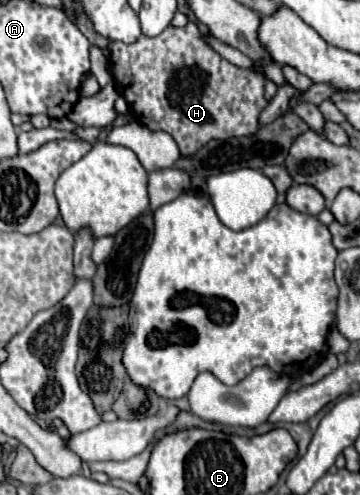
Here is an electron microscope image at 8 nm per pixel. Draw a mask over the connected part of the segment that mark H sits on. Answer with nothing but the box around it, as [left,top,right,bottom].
[108,22,268,156]

